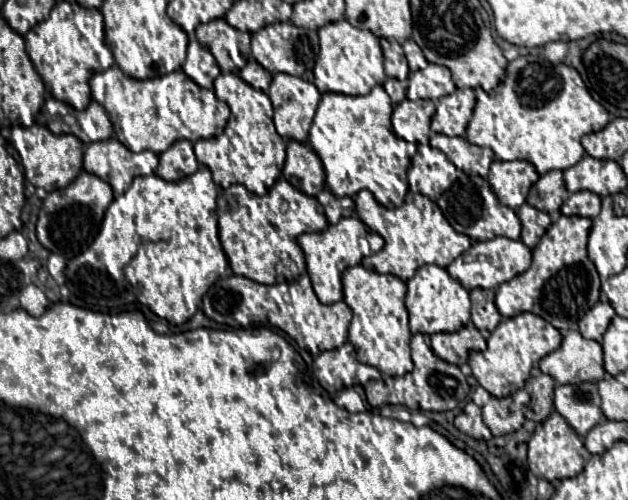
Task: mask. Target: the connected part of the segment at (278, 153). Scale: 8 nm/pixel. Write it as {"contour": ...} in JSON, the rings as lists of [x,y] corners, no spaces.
{"contour":[[[220,73],[214,81],[214,93],[220,101],[228,103],[232,119],[228,121],[228,131],[220,137],[200,139],[194,143],[194,153],[200,165],[206,165],[212,171],[212,179],[222,189],[240,183],[250,189],[270,189],[284,167],[286,141],[276,133],[272,123],[272,103],[264,91],[250,87],[236,73]]]}

